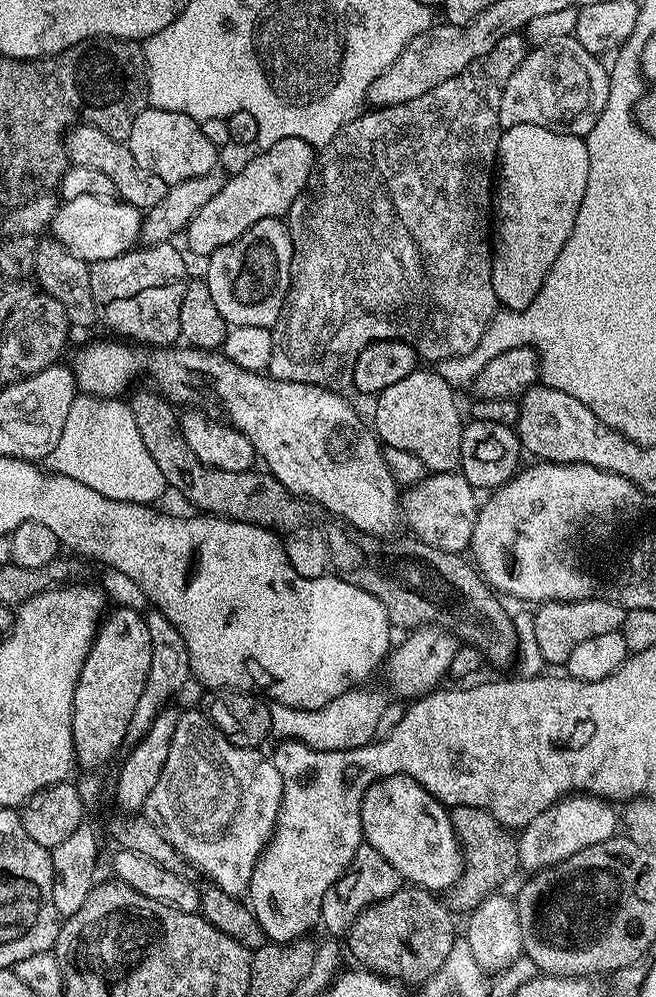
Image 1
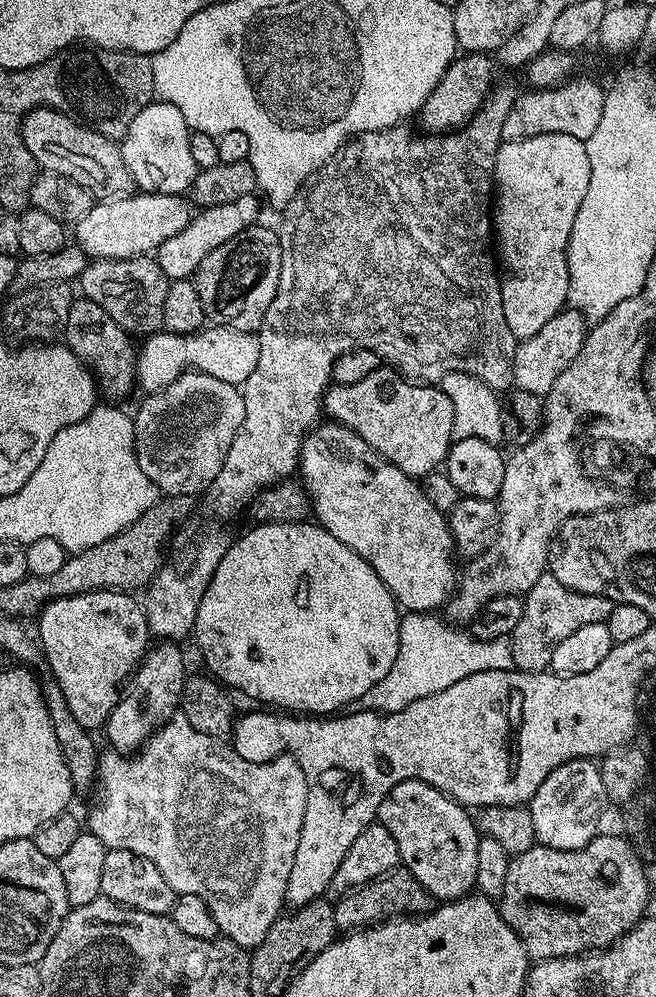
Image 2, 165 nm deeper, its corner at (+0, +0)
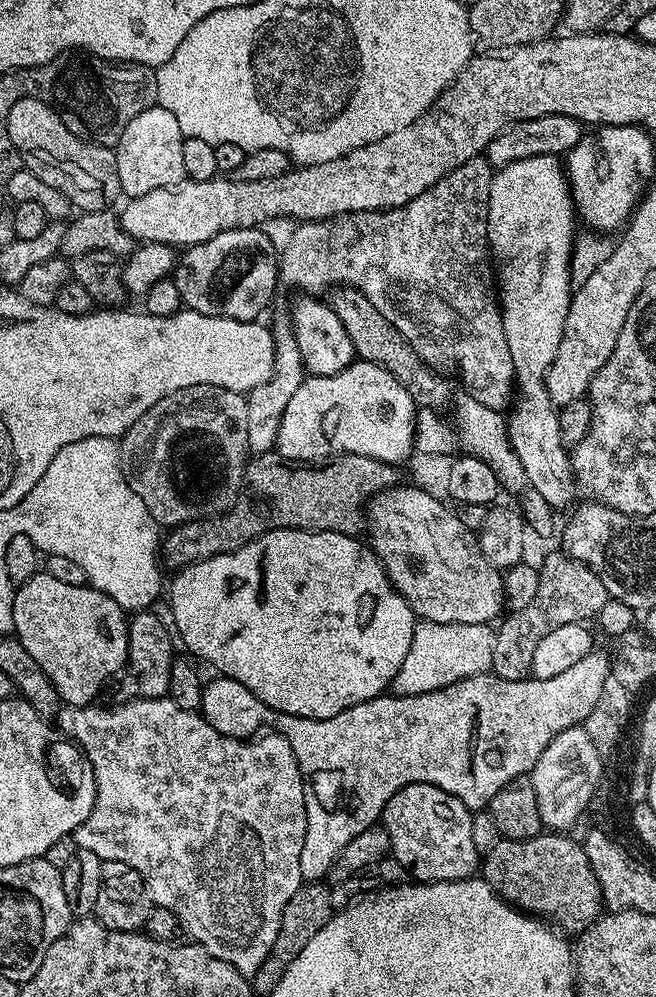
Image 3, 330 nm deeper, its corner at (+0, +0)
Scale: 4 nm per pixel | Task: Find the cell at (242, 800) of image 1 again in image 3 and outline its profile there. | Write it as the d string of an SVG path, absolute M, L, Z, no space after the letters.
M137 698L124 700L117 708L99 708L93 702L82 708L69 707L54 717L57 725L68 720L67 731L75 741L85 758L90 762L96 779L96 797L94 810L90 810L90 818L82 822L72 832L72 841L77 848L90 850L90 854L98 854L100 860L110 862L126 862L138 874L142 874L146 890L150 894L155 907L165 907L179 920L179 927L188 931L195 943L201 944L210 954L222 958L222 962L230 962L234 970L251 978L266 962L266 954L270 954L270 946L274 946L274 938L278 938L278 930L282 922L282 910L286 910L286 902L294 898L294 894L302 883L302 842L306 838L306 798L304 797L304 775L296 761L294 750L290 750L290 742L275 734L260 734L247 740L235 740L229 736L218 734L214 726L204 721L199 711L182 710L167 698Z

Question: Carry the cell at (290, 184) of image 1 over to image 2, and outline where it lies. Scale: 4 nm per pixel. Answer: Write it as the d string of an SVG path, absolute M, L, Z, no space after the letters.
M250 195L238 198L234 202L226 202L222 206L210 206L197 211L186 230L178 230L174 238L166 238L166 242L162 242L162 246L156 248L154 259L158 262L162 274L166 274L169 281L189 279L196 273L206 254L210 254L210 250L218 250L222 242L230 242L230 238L242 234L242 230L257 223L256 199L255 195Z

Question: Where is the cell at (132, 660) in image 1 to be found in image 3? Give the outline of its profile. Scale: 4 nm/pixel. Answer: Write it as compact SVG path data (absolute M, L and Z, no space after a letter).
M43 570L36 571L25 584L19 585L12 597L12 632L15 639L20 640L34 662L46 670L46 678L54 682L54 690L58 690L61 701L73 708L93 703L96 695L103 690L104 683L127 665L128 621L124 608L118 606L114 598L88 584L69 586Z

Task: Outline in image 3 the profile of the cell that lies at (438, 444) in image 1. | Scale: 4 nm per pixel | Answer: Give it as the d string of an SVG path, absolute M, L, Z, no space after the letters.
M356 358L338 374L330 374L329 377L305 375L298 390L294 390L294 398L290 398L286 404L274 448L287 460L320 462L345 452L362 454L378 462L400 466L413 455L416 447L416 412L418 413L416 399L408 393L406 386L402 386L402 382L398 382L394 374L390 374L390 370L369 360Z

